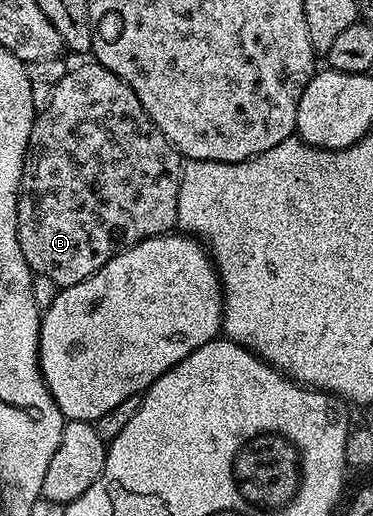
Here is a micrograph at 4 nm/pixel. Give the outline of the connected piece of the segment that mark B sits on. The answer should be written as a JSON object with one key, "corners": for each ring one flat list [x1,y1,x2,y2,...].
{"corners":[[89,63,82,65,79,69,67,68,64,79,56,83,56,91,52,91,52,99,48,107,41,110,34,118,32,135,28,139,26,148,26,158,22,168,22,185,18,189,18,238,20,239,20,251,24,251,24,259,28,263,31,273,39,277,52,279,60,287,75,285,88,275,92,275,108,259,112,259,117,253,124,249,129,249,131,245,140,243,149,237,163,236,175,228,178,224,178,196,180,195,180,179,182,178,182,166,184,158,177,149,174,148,163,133,152,123,152,119,144,111,140,99,112,71,108,71,102,65]]}

